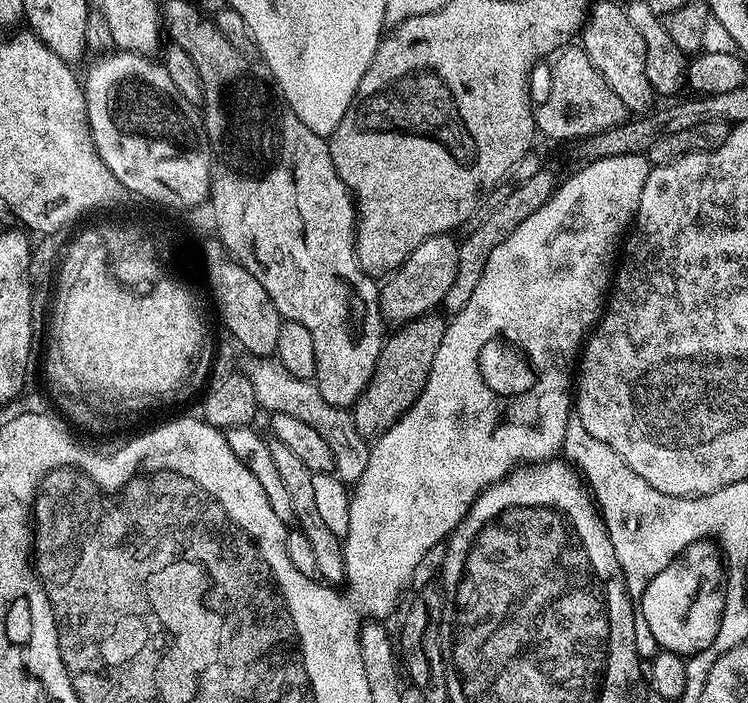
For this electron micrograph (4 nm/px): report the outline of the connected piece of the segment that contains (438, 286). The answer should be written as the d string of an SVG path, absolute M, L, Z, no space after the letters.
M452 234L426 238L426 242L422 242L422 246L418 246L418 250L414 250L414 254L410 254L410 258L406 258L400 268L383 281L380 310L391 323L393 320L393 325L403 326L409 320L435 313L439 309L436 307L444 304L446 294L450 294L450 286L454 286L454 278L458 278L460 243Z

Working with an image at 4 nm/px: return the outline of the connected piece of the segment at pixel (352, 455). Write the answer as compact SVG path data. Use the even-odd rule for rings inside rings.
M256 362L252 369L247 369L246 375L254 386L256 403L263 411L265 408L265 413L291 414L293 418L306 422L306 426L318 430L322 438L326 438L326 446L330 446L332 451L332 467L337 479L352 486L362 478L368 465L370 444L366 437L358 434L351 411L330 406L313 381L294 378L294 374L287 372L278 362Z

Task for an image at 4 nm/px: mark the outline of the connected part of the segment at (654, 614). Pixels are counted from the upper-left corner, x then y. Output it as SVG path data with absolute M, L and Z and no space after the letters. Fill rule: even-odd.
M709 541L692 544L681 556L676 557L655 576L643 585L644 593L638 600L638 616L648 627L648 632L660 643L659 647L666 652L677 652L678 655L691 658L695 652L709 651L717 634L724 613L724 590L726 587L726 568L721 563L719 549Z

